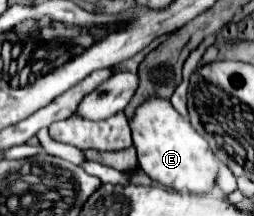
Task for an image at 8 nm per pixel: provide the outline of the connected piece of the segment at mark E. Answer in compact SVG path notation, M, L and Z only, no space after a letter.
M149 98L135 108L133 118L129 120L133 146L137 150L139 168L155 182L173 188L177 192L191 194L209 194L215 188L215 176L219 170L219 160L213 156L209 144L195 132L195 128L175 112L169 100Z

